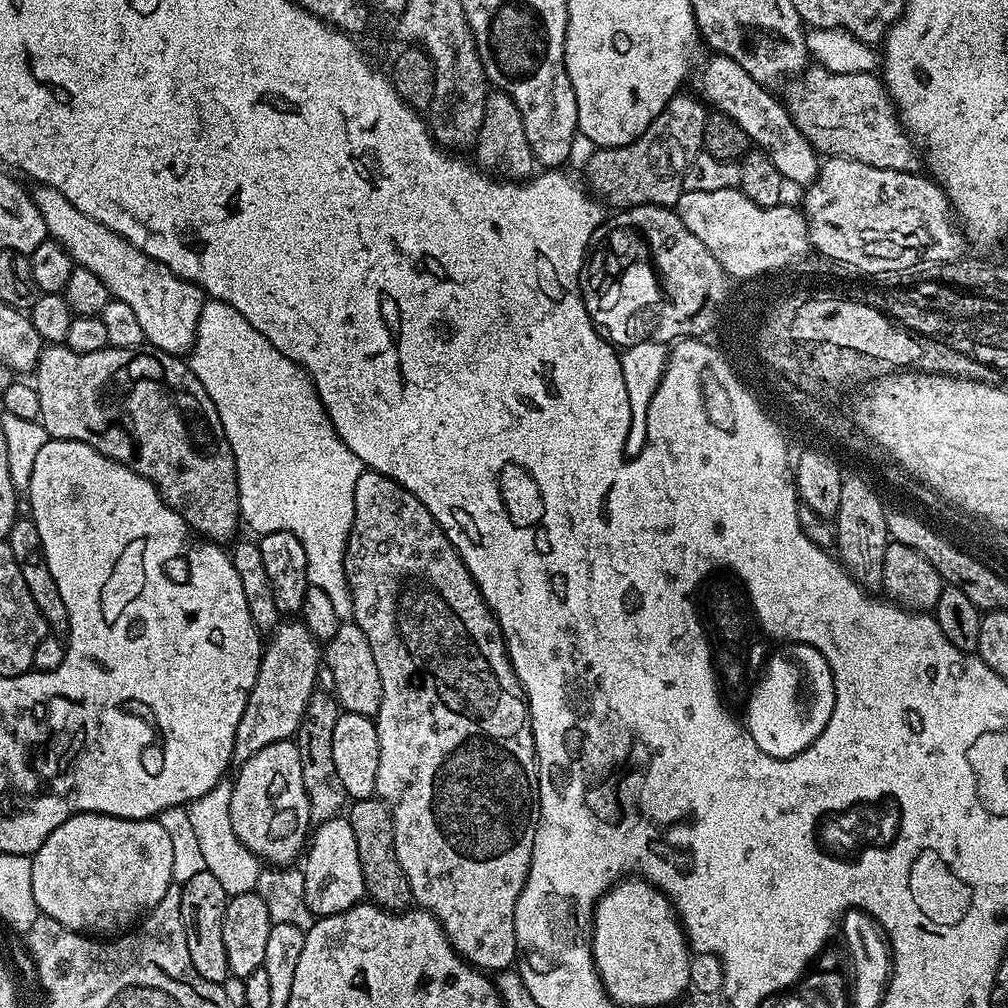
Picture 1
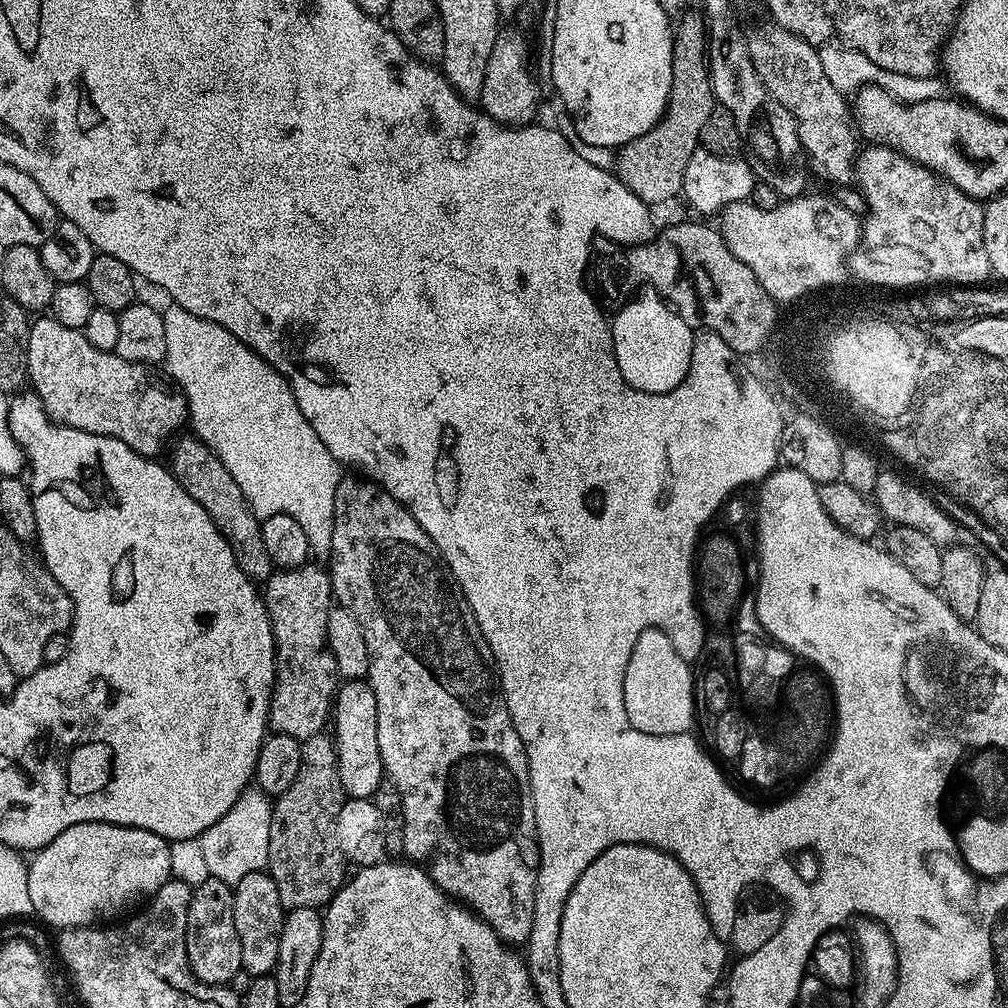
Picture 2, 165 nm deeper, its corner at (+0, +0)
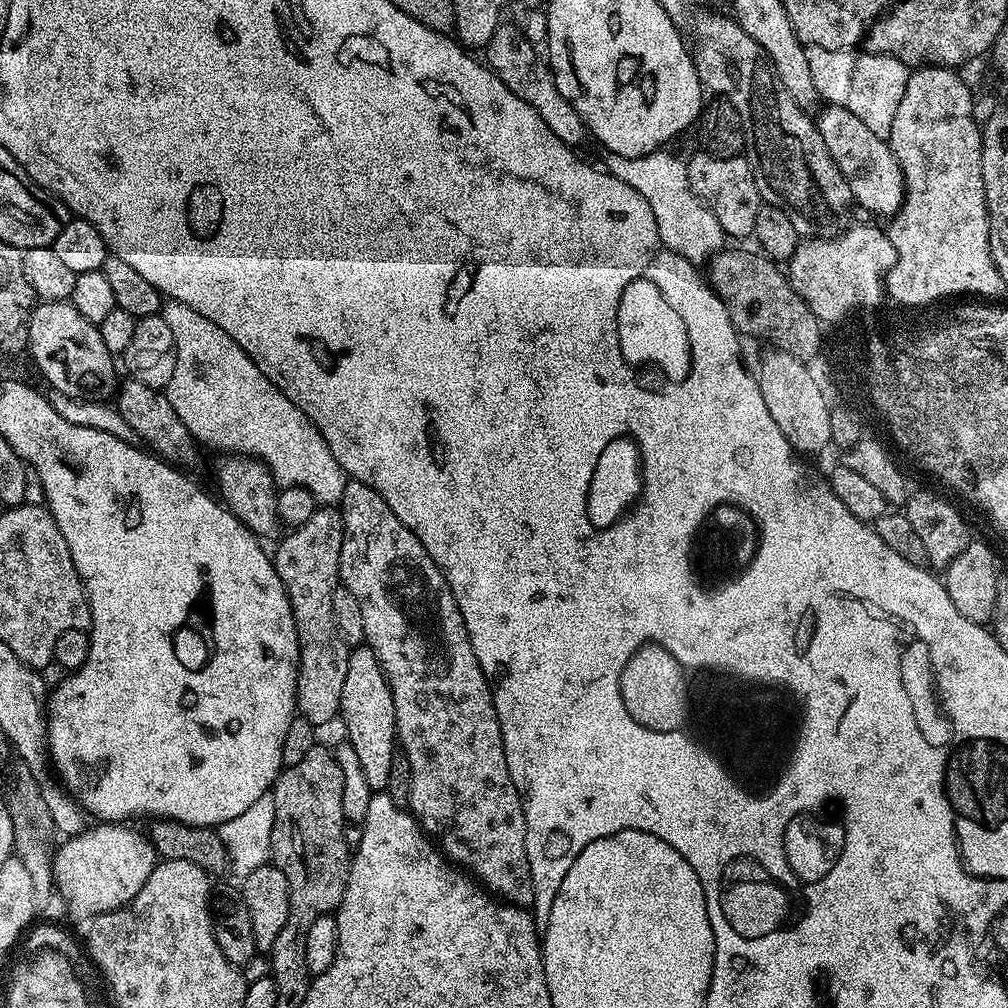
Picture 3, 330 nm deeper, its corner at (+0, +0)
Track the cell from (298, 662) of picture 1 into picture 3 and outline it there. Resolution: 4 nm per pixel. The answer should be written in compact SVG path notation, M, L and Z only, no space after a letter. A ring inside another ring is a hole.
M320 506L302 526L291 529L284 541L275 545L276 552L272 556L272 565L276 567L278 578L282 578L282 586L290 598L290 606L294 614L294 622L298 630L300 643L300 673L296 687L296 707L303 719L309 720L313 726L328 724L340 716L342 702L342 686L346 683L346 662L350 645L338 634L338 626L334 622L334 590L340 579L340 555L344 541L344 513L336 506Z

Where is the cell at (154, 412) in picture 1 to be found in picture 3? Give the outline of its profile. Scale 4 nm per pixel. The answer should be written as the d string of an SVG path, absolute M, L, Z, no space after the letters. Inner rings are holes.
M46 300L37 303L28 327L27 351L32 352L32 360L52 392L61 392L75 400L99 400L111 397L118 387L117 361L106 350L99 327L86 322L71 302Z

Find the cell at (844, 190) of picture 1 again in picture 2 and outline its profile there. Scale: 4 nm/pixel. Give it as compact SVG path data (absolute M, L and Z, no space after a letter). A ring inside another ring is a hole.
M883 144L864 146L857 151L854 165L854 184L864 195L868 213L862 216L862 235L860 243L853 252L856 257L857 281L868 286L912 290L927 285L927 280L953 280L956 286L976 286L987 276L993 275L986 250L983 249L983 214L981 201L967 196L958 186L943 180L937 172L885 148Z

